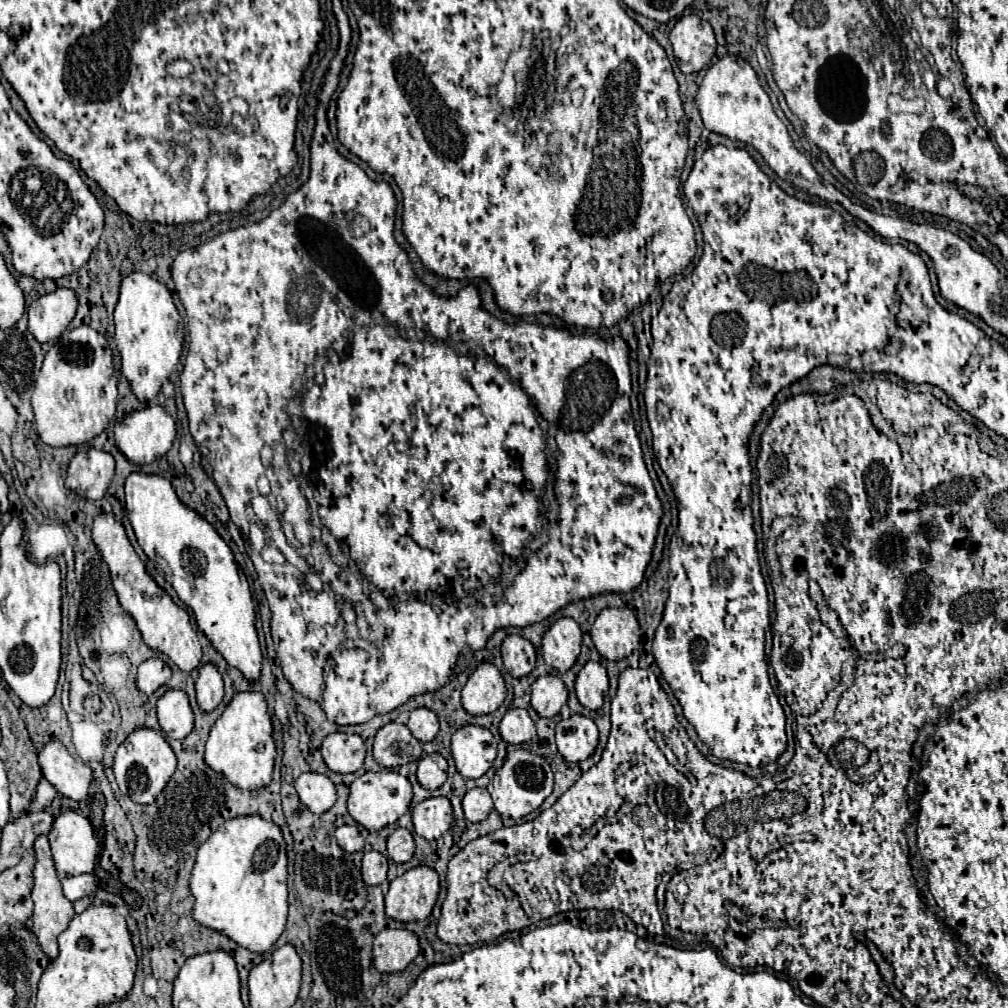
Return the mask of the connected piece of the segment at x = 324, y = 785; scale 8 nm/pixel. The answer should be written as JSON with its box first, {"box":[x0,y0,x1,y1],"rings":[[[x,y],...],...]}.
{"box":[295,772,335,814],"rings":[[[305,772],[295,780],[295,790],[301,804],[307,806],[313,814],[323,814],[335,804],[335,786],[325,774]]]}

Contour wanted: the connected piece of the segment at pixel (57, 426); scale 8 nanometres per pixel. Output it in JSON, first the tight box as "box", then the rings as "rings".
{"box":[31,326,117,446],"rings":[[[89,326],[63,332],[45,354],[31,404],[37,434],[49,446],[79,446],[99,436],[117,410],[117,380],[109,342]]]}

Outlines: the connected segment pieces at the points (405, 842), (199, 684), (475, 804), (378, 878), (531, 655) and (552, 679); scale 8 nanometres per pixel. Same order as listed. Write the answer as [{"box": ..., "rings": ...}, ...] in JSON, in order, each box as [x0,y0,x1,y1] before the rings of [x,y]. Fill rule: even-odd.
[{"box":[387,828,415,864],"rings":[[[397,828],[389,838],[387,838],[387,854],[393,862],[403,864],[409,862],[411,856],[415,852],[415,842],[413,842],[413,834],[405,828]]]},{"box":[195,664,223,712],"rings":[[[205,664],[199,668],[199,678],[195,682],[197,704],[203,712],[215,710],[223,700],[223,680],[219,670],[213,664]]]},{"box":[463,788,493,822],"rings":[[[473,788],[463,796],[463,812],[469,822],[483,822],[493,808],[487,788]]]},{"box":[363,852,387,886],"rings":[[[365,852],[363,856],[363,882],[369,886],[379,886],[387,880],[387,858],[379,852]]]},{"box":[501,634,535,678],"rings":[[[509,634],[509,636],[503,640],[501,654],[503,654],[505,670],[507,670],[513,678],[523,678],[523,676],[531,674],[531,670],[535,668],[535,648],[533,648],[533,644],[531,644],[529,640],[525,640],[523,636]]]},{"box":[531,676,567,718],"rings":[[[541,676],[531,686],[531,706],[543,718],[553,718],[567,704],[567,688],[557,676]]]}]

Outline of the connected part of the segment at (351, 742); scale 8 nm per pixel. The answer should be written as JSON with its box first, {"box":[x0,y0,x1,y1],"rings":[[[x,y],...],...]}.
{"box":[321,732,365,774],"rings":[[[335,732],[323,740],[321,754],[331,772],[353,774],[363,766],[365,742],[357,734]]]}

